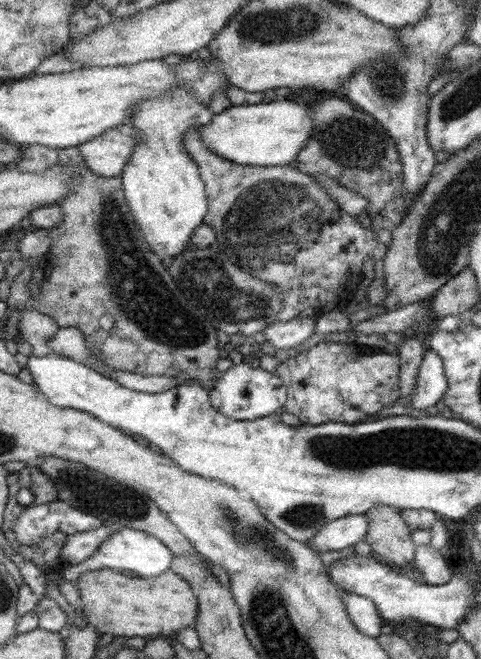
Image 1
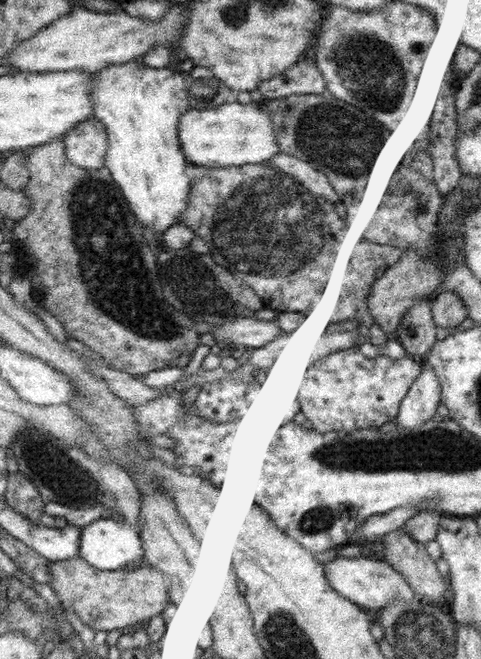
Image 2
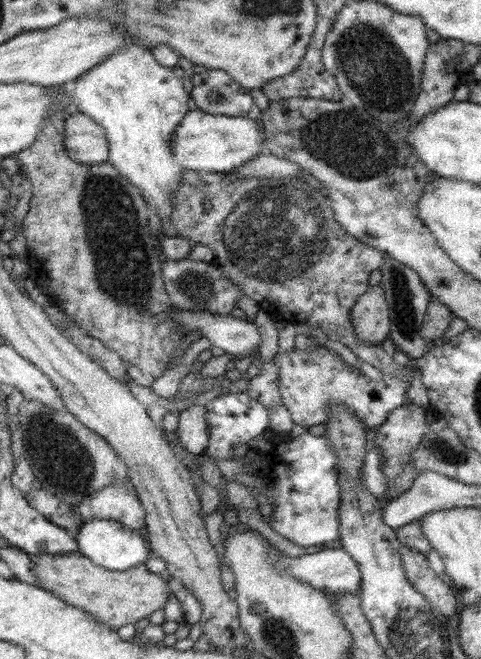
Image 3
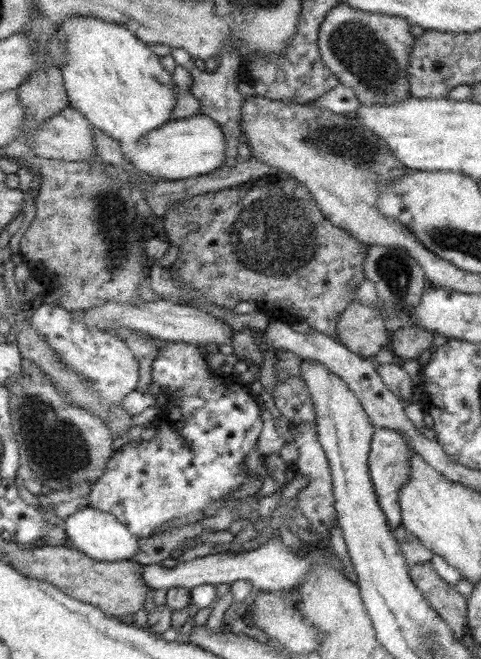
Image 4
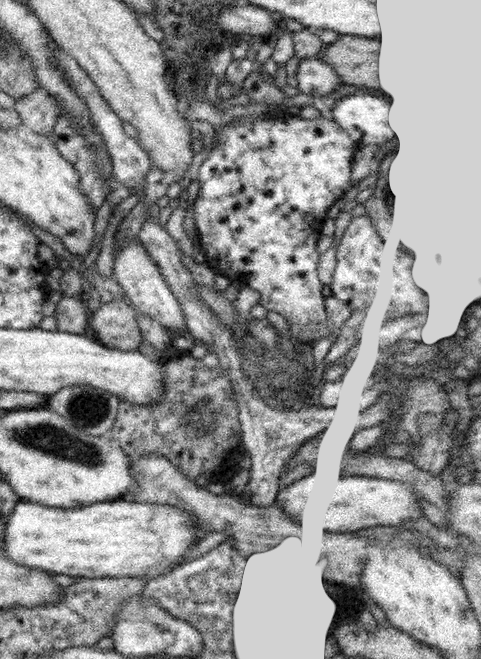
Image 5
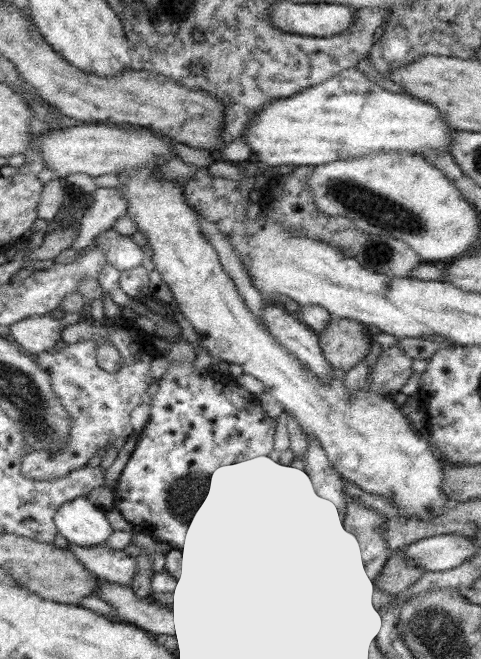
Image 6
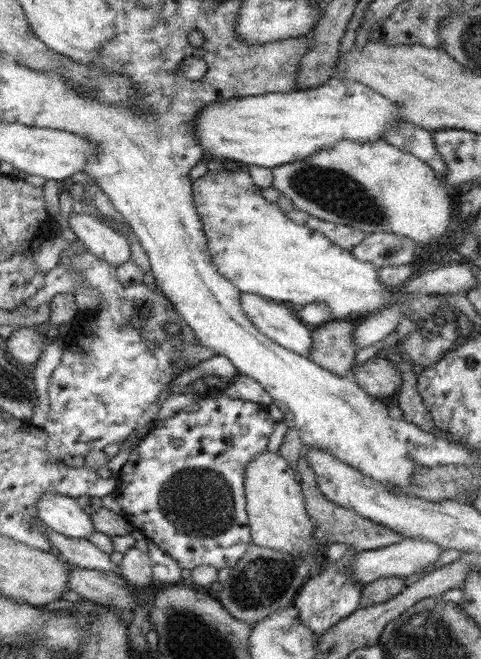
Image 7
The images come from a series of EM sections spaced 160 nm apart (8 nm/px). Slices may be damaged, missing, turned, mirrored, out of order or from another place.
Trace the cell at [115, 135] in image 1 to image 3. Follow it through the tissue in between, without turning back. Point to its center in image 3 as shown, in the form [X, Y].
[87, 141]

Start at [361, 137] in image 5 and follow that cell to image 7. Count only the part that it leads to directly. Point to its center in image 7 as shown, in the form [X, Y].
[61, 513]

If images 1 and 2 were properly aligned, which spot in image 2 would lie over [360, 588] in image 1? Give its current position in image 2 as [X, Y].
[367, 591]

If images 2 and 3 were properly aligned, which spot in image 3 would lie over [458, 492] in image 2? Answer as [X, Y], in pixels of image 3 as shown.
[455, 491]

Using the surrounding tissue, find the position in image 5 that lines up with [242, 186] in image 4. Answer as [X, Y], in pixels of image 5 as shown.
[241, 469]

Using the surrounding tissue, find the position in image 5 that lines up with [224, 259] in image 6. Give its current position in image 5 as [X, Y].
[252, 395]

